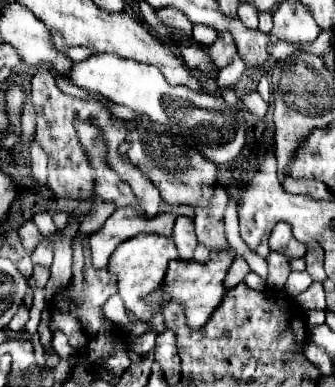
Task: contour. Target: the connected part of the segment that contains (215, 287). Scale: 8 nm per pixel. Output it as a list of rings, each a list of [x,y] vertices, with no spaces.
[[[213,251],[209,261],[205,261],[205,263],[199,263],[195,259],[189,259],[189,261],[175,259],[169,263],[163,291],[155,291],[153,295],[147,297],[147,301],[159,301],[163,295],[167,295],[167,297],[183,303],[185,313],[187,313],[187,325],[191,329],[199,329],[211,317],[211,311],[215,311],[215,307],[219,307],[219,303],[223,303],[223,295],[227,293],[223,283],[225,283],[225,275],[227,275],[233,259],[235,259],[235,255],[229,251]]]

